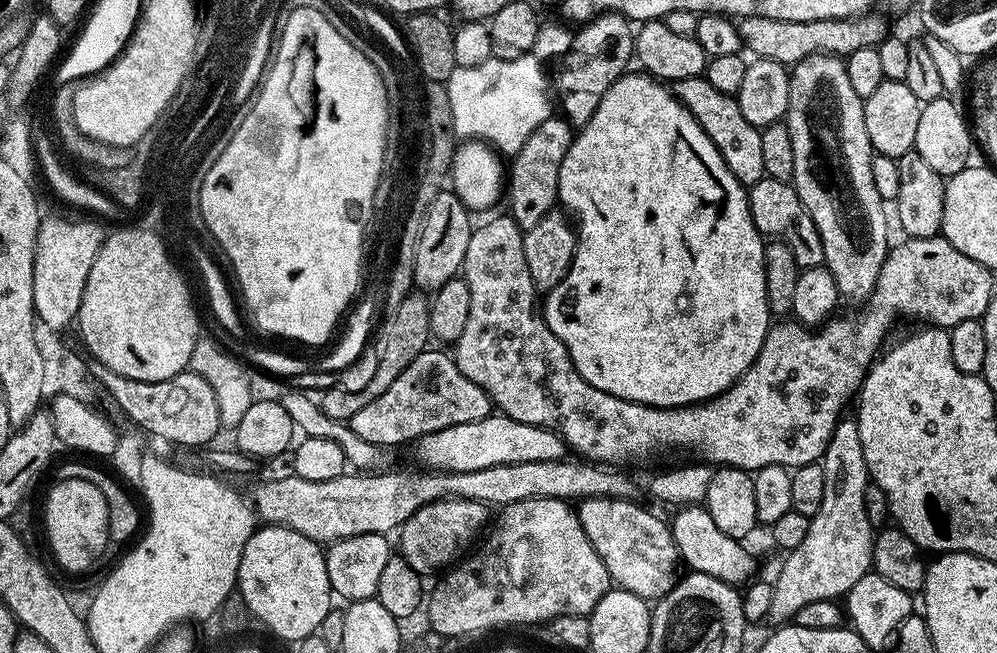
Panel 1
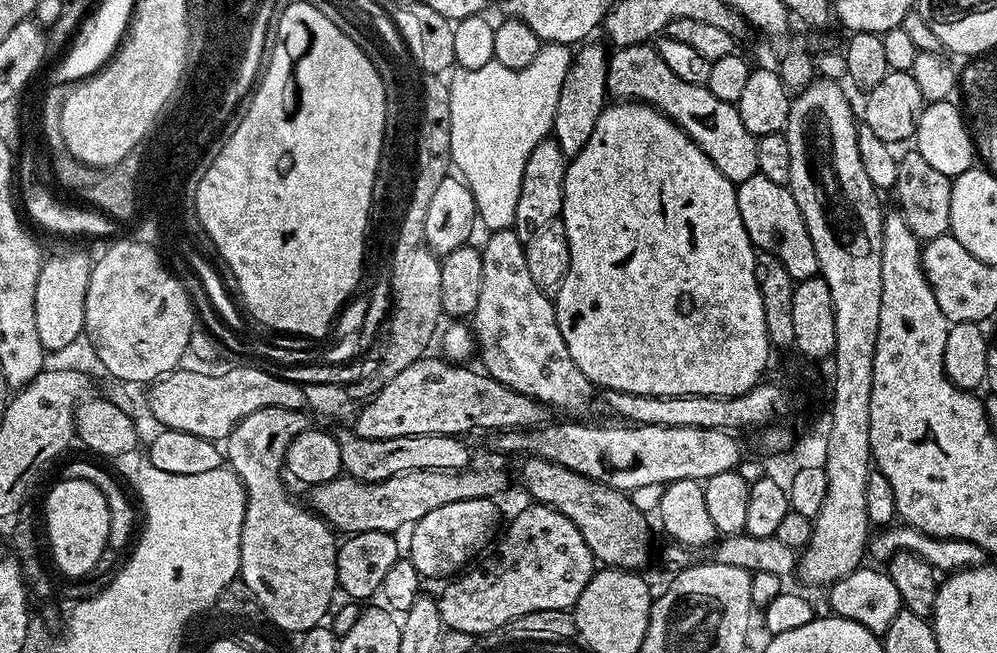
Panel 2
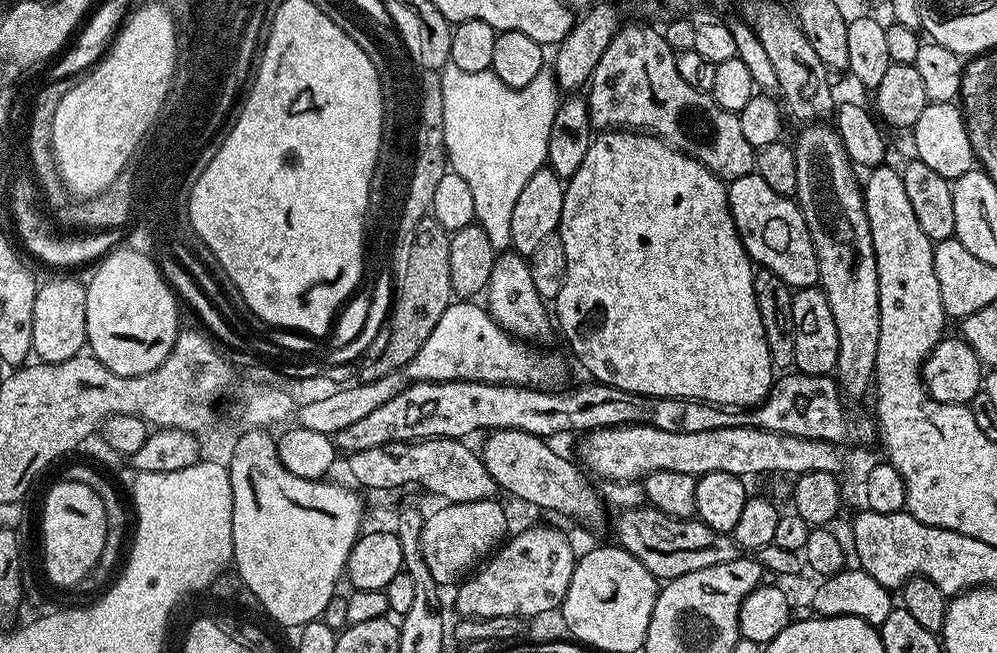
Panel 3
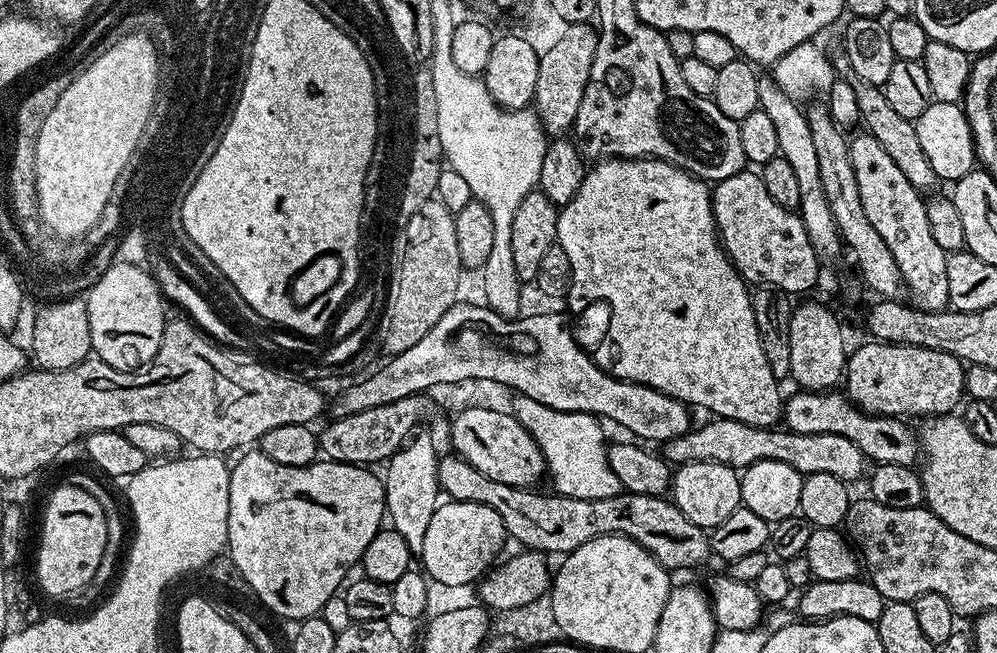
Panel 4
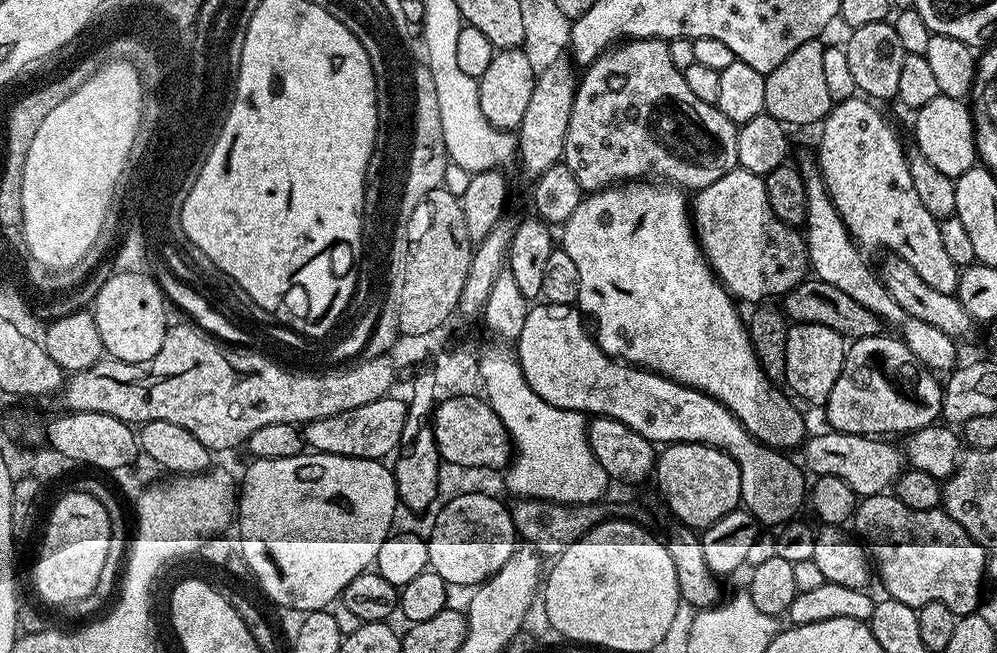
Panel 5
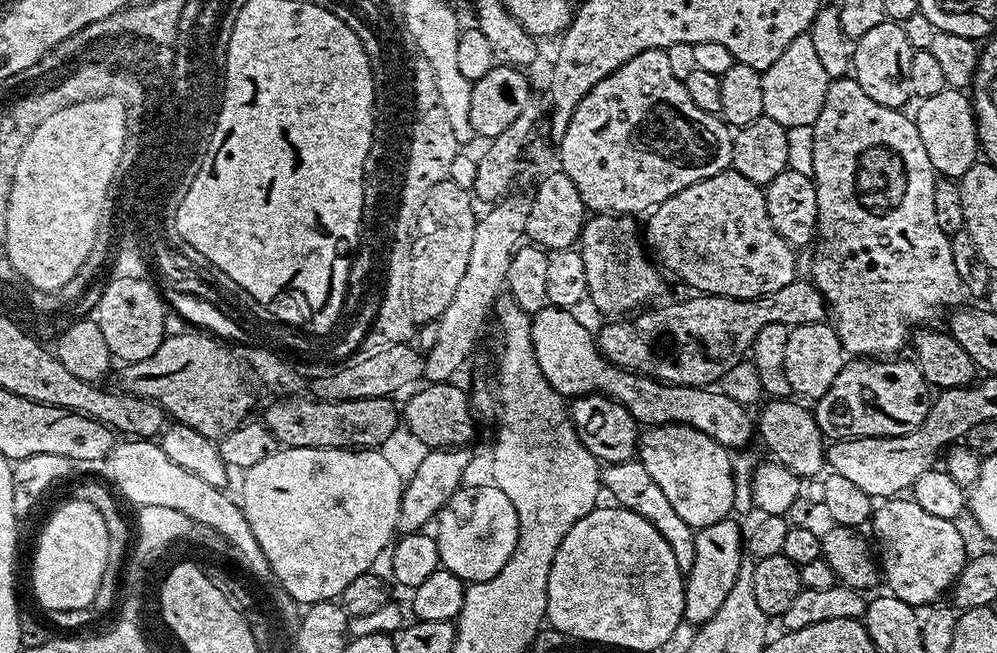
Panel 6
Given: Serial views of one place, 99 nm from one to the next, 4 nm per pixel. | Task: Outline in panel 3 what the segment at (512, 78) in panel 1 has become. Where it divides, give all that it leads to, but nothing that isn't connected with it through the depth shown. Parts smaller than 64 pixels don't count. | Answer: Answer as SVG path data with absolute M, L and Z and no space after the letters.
M449 63L440 72L442 86L442 118L444 119L444 141L448 151L448 162L454 171L470 185L470 195L474 198L475 223L486 230L490 242L498 250L504 250L512 243L510 238L510 217L514 202L522 194L522 186L530 182L531 176L545 167L550 142L550 126L554 126L554 114L558 110L562 96L556 87L556 77L545 70L521 88L511 88L493 72L467 72Z

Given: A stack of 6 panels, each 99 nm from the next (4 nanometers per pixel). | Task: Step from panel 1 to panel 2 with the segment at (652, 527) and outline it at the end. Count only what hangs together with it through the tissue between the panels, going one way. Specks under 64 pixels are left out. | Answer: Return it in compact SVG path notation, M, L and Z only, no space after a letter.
M537 456L527 457L521 464L524 465L520 468L520 480L531 499L566 514L578 526L578 534L586 538L586 546L590 546L593 557L601 565L640 570L647 562L649 517L634 506L631 495Z

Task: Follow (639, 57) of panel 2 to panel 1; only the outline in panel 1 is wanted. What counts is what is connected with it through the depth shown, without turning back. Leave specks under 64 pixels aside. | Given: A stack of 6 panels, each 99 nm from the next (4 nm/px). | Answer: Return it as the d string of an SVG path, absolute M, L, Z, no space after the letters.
M703 76L677 80L671 85L671 89L672 93L684 103L686 110L690 110L698 126L706 130L710 142L718 146L718 154L722 154L730 174L734 174L734 178L738 178L740 184L751 186L765 179L766 166L762 155L761 129L746 122L735 96L727 96L714 90L714 86L710 86L710 82Z

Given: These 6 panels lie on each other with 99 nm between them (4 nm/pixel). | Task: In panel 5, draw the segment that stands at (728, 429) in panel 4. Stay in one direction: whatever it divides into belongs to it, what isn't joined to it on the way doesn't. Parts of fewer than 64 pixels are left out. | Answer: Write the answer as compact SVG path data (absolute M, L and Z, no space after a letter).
M823 431L817 436L809 435L802 445L802 464L809 473L842 478L842 482L846 482L846 486L854 489L860 498L881 495L895 485L896 477L902 471L902 452L897 445L895 448L894 445L888 444L892 442L875 436Z

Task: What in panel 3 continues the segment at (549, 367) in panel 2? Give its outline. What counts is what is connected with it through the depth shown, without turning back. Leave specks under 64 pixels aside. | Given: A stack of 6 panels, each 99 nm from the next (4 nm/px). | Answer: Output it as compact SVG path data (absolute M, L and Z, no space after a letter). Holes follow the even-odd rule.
M504 250L497 255L494 270L490 270L490 282L486 289L486 307L488 313L511 336L525 342L540 342L540 339L554 328L550 319L550 308L546 300L534 288L534 281L530 278L529 261L520 253ZM548 306L548 308L547 308ZM549 320L549 321L548 321Z

